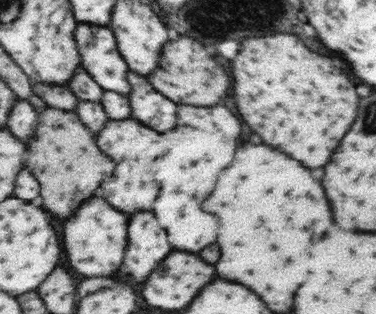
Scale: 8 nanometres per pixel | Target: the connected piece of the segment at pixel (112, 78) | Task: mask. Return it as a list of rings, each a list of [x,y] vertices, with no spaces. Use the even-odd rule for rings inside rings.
[[[82,24],[78,28],[78,44],[82,44],[82,66],[100,88],[116,94],[130,92],[126,82],[128,68],[116,52],[110,30]]]

